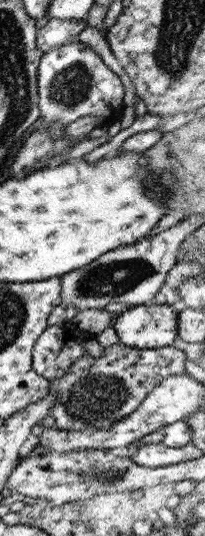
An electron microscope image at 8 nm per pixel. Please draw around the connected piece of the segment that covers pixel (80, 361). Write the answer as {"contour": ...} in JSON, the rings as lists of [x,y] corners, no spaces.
{"contour":[[[118,342],[104,348],[99,358],[88,354],[77,358],[62,378],[52,380],[50,384],[49,393],[56,398],[50,409],[55,426],[73,431],[86,426],[93,429],[112,428],[113,424],[135,412],[152,389],[164,379],[186,373],[187,358],[183,349],[173,346],[136,349]]]}

